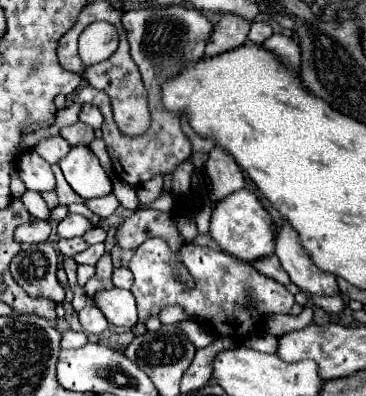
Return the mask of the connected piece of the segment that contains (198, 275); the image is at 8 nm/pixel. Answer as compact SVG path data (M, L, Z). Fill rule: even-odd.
M160 237L148 239L136 249L128 269L134 273L130 291L136 297L140 325L146 325L150 317L160 317L164 307L178 305L190 319L210 325L220 337L246 339L254 333L254 325L258 331L266 317L288 315L294 305L294 295L282 283L262 275L250 263L190 241L184 241L184 245L174 251ZM178 263L188 269L192 277L190 283L180 281L180 273L176 271Z

